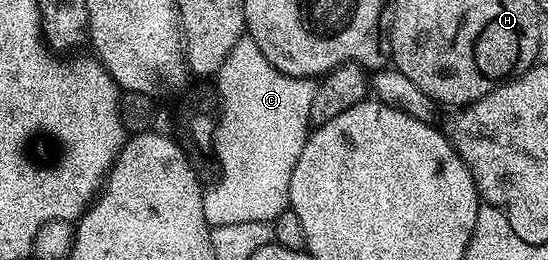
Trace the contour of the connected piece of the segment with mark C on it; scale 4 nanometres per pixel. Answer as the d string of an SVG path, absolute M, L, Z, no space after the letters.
M246 36L240 38L220 70L223 71L226 113L221 119L222 130L219 130L219 154L222 155L222 161L218 169L224 179L215 194L204 193L205 220L210 227L249 221L274 223L275 217L288 209L291 201L289 180L293 176L293 168L297 168L297 156L301 156L301 148L305 148L307 135L313 126L311 105L316 83L309 78L282 74L277 67L269 64L269 60L265 60L255 41Z

